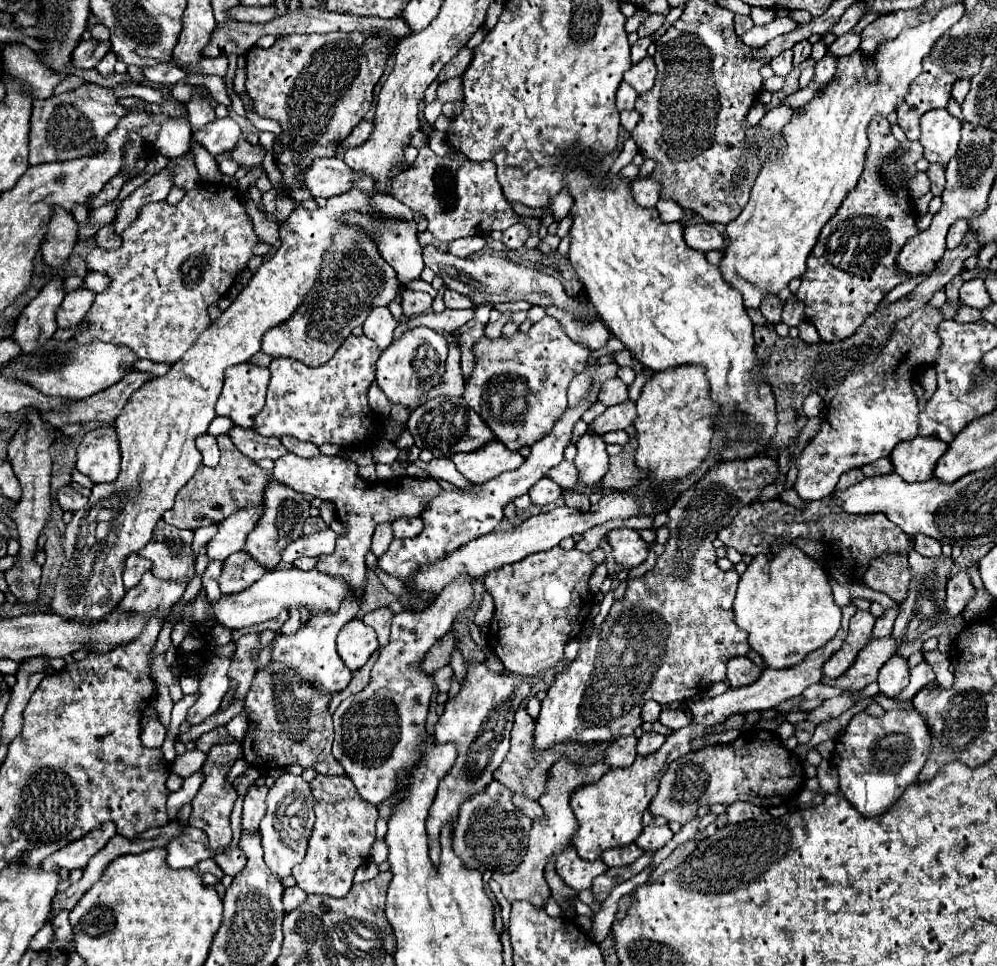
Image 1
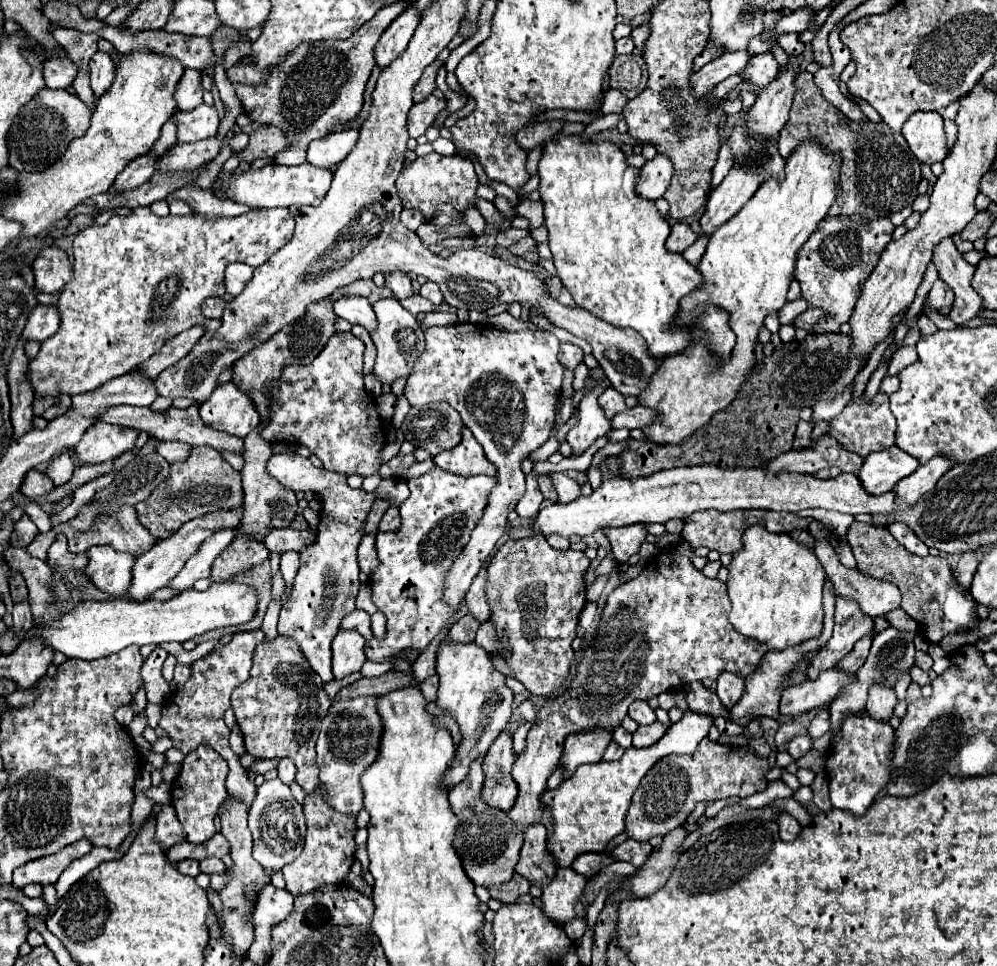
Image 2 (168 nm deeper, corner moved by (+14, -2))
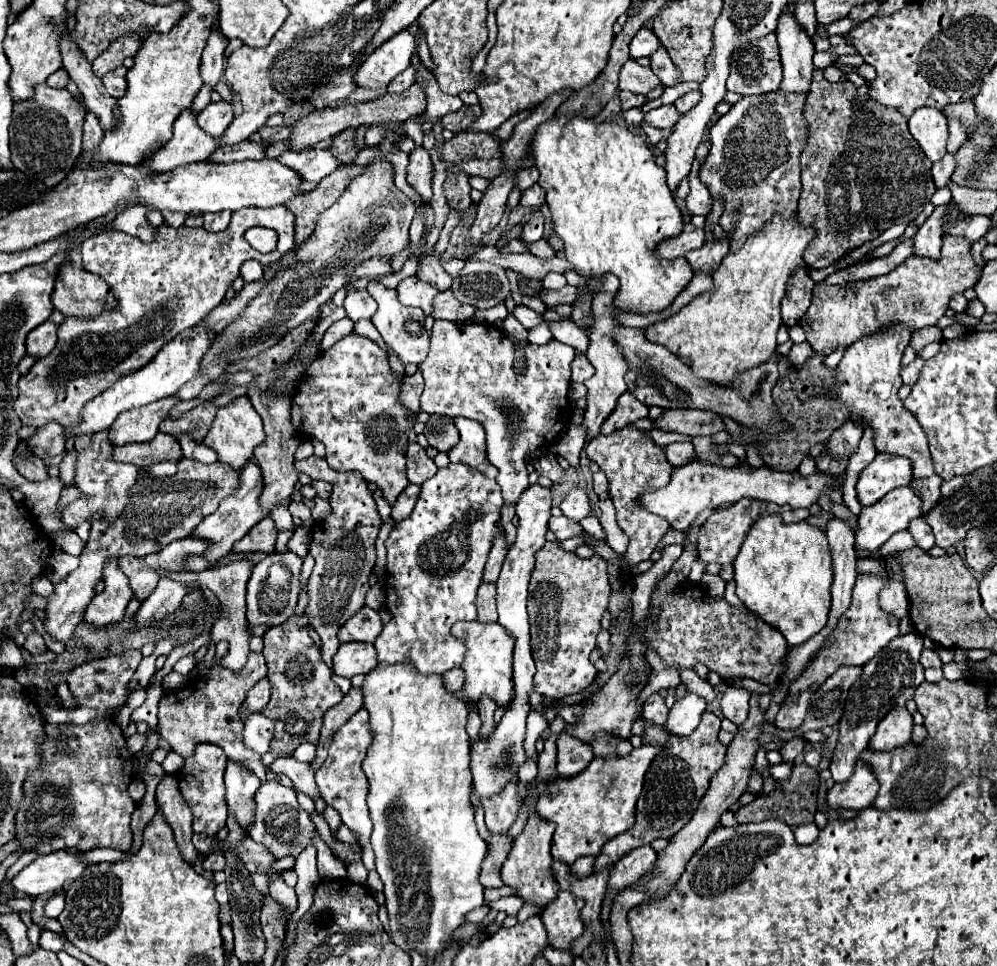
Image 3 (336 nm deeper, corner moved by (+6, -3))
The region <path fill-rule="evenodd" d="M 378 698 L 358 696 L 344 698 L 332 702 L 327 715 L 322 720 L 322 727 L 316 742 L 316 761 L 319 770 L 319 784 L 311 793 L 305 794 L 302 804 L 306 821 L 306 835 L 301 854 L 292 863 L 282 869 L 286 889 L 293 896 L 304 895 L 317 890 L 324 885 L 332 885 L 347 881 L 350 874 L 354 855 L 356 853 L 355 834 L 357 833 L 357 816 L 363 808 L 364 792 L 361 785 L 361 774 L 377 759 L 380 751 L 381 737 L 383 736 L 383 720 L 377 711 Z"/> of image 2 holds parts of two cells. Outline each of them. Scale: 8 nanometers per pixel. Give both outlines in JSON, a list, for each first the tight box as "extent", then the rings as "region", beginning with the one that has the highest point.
[{"extent":[316,696,383,814],"region":[[[358,696],[332,702],[316,742],[319,784],[324,786],[328,803],[339,813],[357,814],[363,808],[361,774],[377,759],[383,736],[383,720],[377,711],[378,698]]]},{"extent":[282,785,357,896],"region":[[[320,785],[311,793],[305,794],[302,807],[306,821],[304,847],[301,854],[282,869],[286,889],[293,896],[311,893],[324,885],[347,881],[356,853],[357,816],[335,811],[328,803],[324,786]]]}]

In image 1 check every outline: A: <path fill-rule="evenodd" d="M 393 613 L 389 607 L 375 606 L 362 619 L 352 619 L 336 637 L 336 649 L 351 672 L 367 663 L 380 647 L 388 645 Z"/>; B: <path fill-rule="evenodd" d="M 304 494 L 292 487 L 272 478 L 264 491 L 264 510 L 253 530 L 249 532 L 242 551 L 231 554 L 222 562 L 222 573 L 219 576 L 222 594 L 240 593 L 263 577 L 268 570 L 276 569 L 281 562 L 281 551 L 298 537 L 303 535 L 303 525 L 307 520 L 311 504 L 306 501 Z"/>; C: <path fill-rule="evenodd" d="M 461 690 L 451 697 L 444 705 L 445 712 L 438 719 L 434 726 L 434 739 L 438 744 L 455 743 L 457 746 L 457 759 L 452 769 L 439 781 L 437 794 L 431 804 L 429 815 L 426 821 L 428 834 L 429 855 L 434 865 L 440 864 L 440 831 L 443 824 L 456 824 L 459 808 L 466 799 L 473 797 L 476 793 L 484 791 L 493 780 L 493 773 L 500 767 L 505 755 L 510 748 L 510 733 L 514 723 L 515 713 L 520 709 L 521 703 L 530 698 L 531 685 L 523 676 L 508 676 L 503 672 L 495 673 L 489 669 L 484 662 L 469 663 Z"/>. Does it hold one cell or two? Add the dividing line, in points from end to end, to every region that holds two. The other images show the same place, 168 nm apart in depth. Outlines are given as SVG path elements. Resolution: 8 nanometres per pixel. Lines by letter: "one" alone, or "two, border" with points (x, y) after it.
A: two, border (362, 619), (365, 624), (374, 630), (380, 646)
B: two, border (242, 551), (248, 552), (268, 569)
C: one

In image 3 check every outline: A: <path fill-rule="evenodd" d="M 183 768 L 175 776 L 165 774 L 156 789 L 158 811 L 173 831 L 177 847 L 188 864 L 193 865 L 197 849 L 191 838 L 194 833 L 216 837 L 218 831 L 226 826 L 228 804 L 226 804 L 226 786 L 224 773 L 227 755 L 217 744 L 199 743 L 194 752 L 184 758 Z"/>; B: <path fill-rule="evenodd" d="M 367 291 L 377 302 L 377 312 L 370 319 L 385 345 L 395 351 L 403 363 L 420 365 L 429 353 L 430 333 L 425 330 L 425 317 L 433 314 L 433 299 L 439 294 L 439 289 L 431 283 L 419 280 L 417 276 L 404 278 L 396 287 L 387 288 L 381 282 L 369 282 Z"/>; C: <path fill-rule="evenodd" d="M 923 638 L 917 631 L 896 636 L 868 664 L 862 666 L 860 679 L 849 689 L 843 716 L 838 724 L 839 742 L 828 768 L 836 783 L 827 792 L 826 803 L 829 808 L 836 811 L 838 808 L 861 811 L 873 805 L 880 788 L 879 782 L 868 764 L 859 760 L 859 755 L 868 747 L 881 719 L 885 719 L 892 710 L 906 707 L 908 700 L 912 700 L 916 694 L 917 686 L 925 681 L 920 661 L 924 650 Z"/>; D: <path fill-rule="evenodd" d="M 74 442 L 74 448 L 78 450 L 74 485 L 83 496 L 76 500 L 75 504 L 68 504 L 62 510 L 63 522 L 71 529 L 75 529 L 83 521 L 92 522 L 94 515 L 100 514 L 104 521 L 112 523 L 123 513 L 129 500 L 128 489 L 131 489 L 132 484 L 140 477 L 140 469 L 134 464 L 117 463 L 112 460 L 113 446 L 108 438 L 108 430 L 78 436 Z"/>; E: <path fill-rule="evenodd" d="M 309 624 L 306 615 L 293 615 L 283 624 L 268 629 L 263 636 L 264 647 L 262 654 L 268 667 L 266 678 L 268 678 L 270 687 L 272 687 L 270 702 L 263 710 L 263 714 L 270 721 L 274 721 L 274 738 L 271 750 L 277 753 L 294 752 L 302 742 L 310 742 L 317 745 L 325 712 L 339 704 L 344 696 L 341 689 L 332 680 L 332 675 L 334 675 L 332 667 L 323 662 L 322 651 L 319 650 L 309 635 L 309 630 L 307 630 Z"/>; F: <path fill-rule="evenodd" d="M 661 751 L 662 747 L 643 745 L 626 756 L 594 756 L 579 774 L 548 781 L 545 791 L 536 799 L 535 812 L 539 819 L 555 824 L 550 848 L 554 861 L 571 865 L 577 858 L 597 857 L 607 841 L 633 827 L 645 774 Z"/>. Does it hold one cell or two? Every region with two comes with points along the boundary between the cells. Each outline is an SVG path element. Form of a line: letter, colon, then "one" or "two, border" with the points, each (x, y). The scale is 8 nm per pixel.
A: two, border (176, 775), (178, 789), (192, 815), (191, 829), (193, 833)
B: two, border (396, 288), (397, 299), (402, 304), (418, 307), (425, 316)
C: two, border (858, 758), (852, 774), (846, 780), (836, 783)
D: one
E: one
F: one

